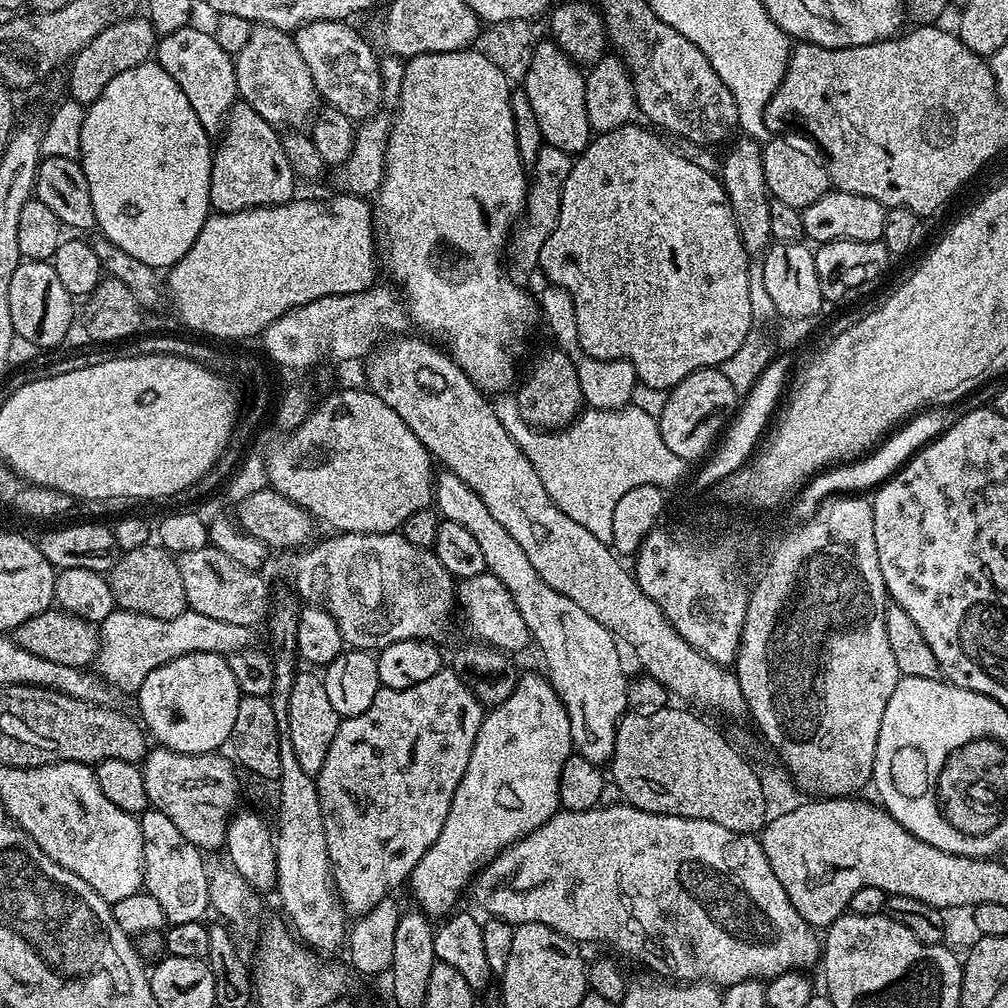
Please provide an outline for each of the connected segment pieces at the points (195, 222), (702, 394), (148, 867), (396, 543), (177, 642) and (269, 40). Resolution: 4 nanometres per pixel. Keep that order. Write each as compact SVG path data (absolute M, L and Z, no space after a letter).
M149 62L134 66L130 70L122 70L122 74L118 74L118 78L114 78L114 82L110 82L110 86L102 90L99 98L93 104L87 105L82 122L82 146L79 162L86 174L86 186L90 186L90 202L94 202L96 228L104 231L101 232L103 239L126 250L130 258L138 258L138 262L146 262L146 266L157 270L171 269L173 264L179 262L186 254L186 250L194 246L202 226L208 221L210 215L210 174L212 173L214 144L213 141L211 144L208 140L211 140L210 133L202 126L202 122L198 122L198 114L194 114L194 106L190 106L178 82L174 82L174 78L170 78L170 74L166 74L166 70L162 70L160 64Z
M719 367L700 368L682 378L668 392L666 406L659 416L662 442L670 454L678 454L685 462L703 461L713 451L729 421L738 409L738 393L730 386L730 378Z
M148 810L139 817L140 829L142 830L142 842L144 843L144 883L143 891L149 892L158 906L162 906L164 919L169 925L181 924L182 922L203 921L204 915L209 915L208 903L208 874L209 869L204 868L205 853L194 846L178 831L178 826L166 818L166 814L155 810Z
M399 531L341 532L332 534L321 544L315 544L299 554L289 555L292 557L285 562L284 572L300 591L301 601L326 610L326 614L334 618L349 649L379 650L399 640L436 642L447 630L452 608L454 612L458 604L458 584L444 569L442 562L438 562L435 552L414 546L414 542L407 540Z
M117 610L111 612L98 626L100 649L94 661L94 668L105 684L117 693L139 693L142 682L150 670L158 670L166 662L179 656L195 652L219 652L231 654L253 643L252 628L234 626L234 622L218 622L206 614L186 611L178 618L154 618L137 612Z
M268 24L255 25L246 46L235 53L234 59L239 99L258 110L266 122L284 130L300 130L317 115L318 93L314 78L306 62L302 62L302 54L298 54L295 39L285 29L272 28Z

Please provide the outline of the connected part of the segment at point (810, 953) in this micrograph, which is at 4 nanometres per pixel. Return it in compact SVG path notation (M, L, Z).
M627 802L619 803L605 803L603 806L581 812L557 810L546 823L538 826L538 830L528 833L527 836L492 857L474 877L476 900L488 911L487 915L497 920L504 920L513 926L545 924L577 942L609 940L620 951L633 952L646 967L656 971L653 973L664 978L672 977L680 982L707 982L717 986L727 986L747 980L767 981L783 972L808 970L815 960L817 963L822 952L821 941L812 925L804 921L804 916L798 914L798 910L794 910L786 890L782 890L782 882L774 878L774 870L770 870L770 862L755 835L726 830L726 826L718 826L718 822L681 816L660 816L657 812L634 808Z

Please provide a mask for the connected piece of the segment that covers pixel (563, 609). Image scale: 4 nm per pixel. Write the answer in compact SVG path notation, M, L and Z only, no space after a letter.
M447 470L441 473L434 480L435 507L443 519L458 522L474 534L482 555L486 557L487 571L510 590L514 604L526 622L529 637L544 655L544 664L548 667L546 678L566 706L575 755L601 766L607 765L614 754L616 727L624 713L629 711L629 677L624 676L624 664L620 661L621 645L611 630L602 626L602 622L594 622L582 606L570 602L566 594L558 594L558 590L542 582L538 570L530 566L530 558L526 558L522 546L506 534L494 514L486 510L486 502L482 502L482 498L478 498L458 474Z

